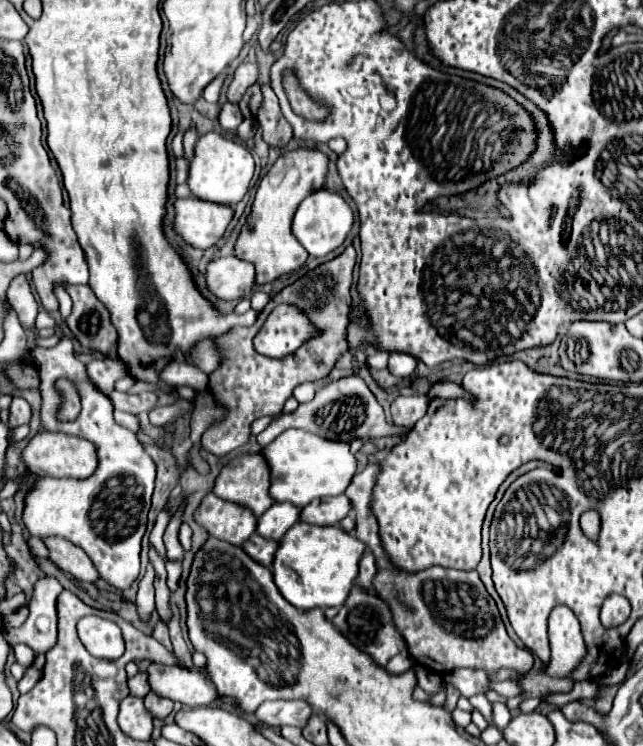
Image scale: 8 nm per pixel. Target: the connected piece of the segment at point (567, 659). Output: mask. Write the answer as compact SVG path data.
M557 607L551 611L549 642L551 661L543 665L545 673L551 677L567 677L571 667L575 667L585 655L585 643L579 631L579 621L567 607Z

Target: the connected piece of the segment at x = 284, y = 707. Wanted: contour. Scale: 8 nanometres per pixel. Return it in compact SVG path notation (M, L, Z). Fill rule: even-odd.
M265 701L255 711L259 723L269 727L293 725L303 729L311 717L313 709L305 701Z

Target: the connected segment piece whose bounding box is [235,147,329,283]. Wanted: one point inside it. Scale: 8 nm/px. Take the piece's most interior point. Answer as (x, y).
(266, 240)

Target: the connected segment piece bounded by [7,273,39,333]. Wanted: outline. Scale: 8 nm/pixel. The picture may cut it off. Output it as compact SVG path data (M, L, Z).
M25 273L13 277L9 289L7 289L7 299L9 303L13 305L21 325L25 329L31 329L33 333L37 333L35 329L35 317L39 313L39 303L35 301L33 293L31 293L31 287L29 287L29 279Z

